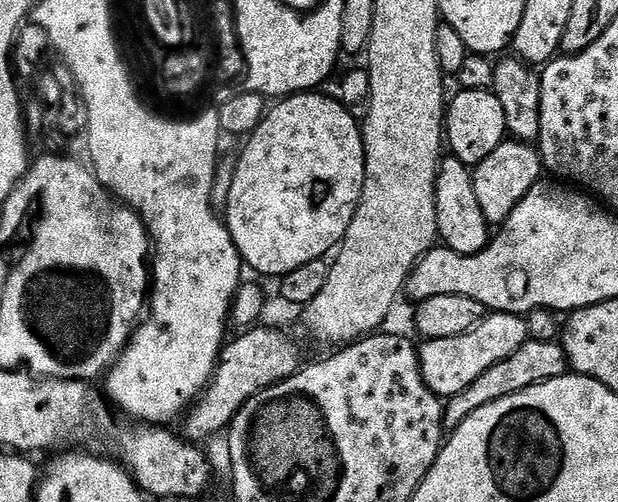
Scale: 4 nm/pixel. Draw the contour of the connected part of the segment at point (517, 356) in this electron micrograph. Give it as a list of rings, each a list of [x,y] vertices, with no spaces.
[[[529,340],[525,342],[510,358],[502,358],[502,362],[490,366],[476,382],[466,386],[462,394],[451,397],[447,401],[444,410],[444,427],[451,430],[459,426],[474,410],[486,406],[490,402],[498,402],[498,398],[506,398],[510,394],[518,394],[535,384],[541,384],[544,380],[553,380],[565,375],[569,371],[568,359],[564,353],[563,343],[551,340],[550,342],[538,342]]]

